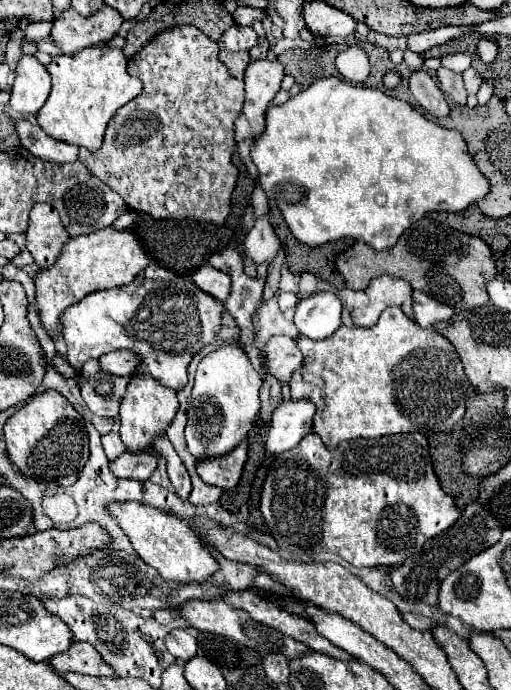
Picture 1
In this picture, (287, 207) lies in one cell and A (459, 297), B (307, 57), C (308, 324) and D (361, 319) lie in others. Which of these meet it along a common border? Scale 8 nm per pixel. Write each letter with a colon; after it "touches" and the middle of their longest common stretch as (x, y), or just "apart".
A: touches (392, 245)
B: touches (321, 78)
C: apart
D: apart

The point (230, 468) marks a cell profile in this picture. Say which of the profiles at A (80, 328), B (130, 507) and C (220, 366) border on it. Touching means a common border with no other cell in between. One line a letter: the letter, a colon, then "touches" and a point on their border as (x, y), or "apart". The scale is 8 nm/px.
A: apart
B: apart
C: touches (221, 454)

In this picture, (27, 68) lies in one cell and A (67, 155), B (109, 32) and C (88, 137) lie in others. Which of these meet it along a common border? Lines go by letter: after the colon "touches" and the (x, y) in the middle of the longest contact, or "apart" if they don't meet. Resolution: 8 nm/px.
A: touches (26, 116)
B: apart
C: touches (49, 92)

